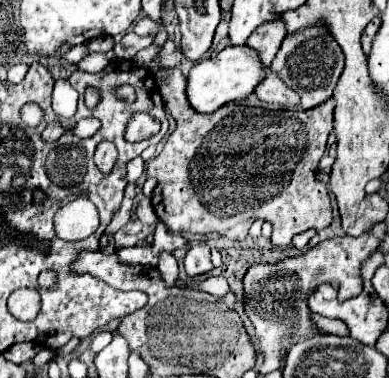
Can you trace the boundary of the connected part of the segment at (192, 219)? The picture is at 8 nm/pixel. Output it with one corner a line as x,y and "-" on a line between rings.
168,69
166,83
160,87
162,101
170,115
176,119
176,129
166,139
166,145
160,155
156,155
148,167
146,175
156,179
152,191
152,207
158,219
172,233
202,233
202,235
224,235
234,241
244,241
250,225
256,219
270,221
274,227
272,243
286,247
292,243
292,237
308,229
324,229
332,223
332,205
328,189
322,181
314,177
314,167
326,151
326,139
332,131
332,109
334,99
330,97
324,105
316,109
260,109
240,103
228,103
214,113
196,113
188,105
186,97
186,77
180,69

